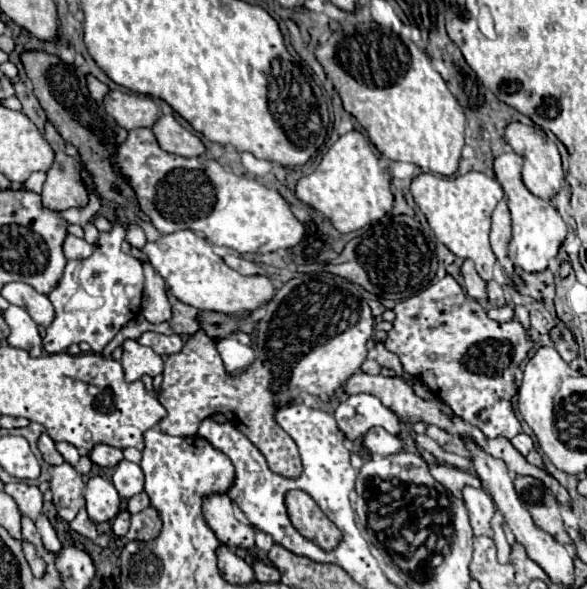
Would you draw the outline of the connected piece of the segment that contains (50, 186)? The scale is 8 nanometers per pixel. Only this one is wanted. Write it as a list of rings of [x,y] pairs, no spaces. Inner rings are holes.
[[[47,123],[45,139],[55,151],[55,161],[47,171],[43,185],[43,207],[51,211],[65,211],[69,207],[83,207],[89,201],[87,187],[81,179],[81,165],[77,159],[65,153],[65,141],[57,135],[57,129]]]

